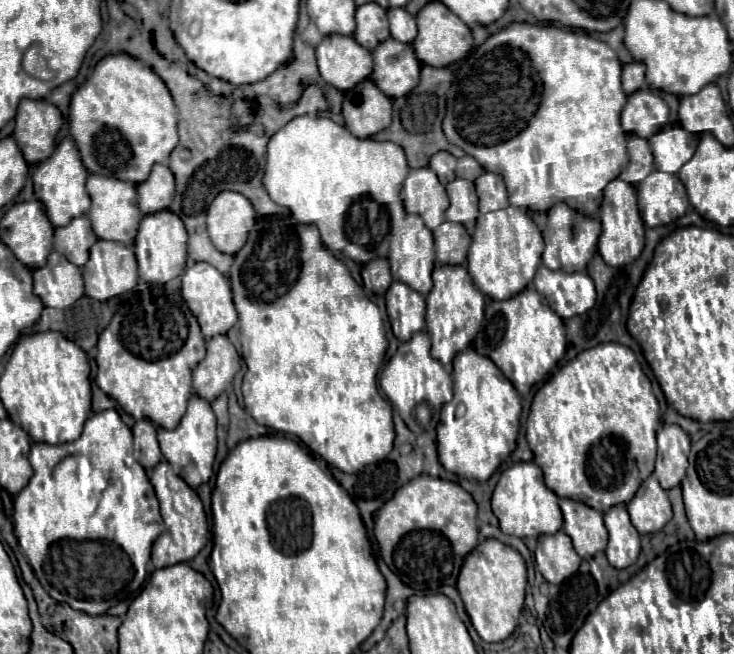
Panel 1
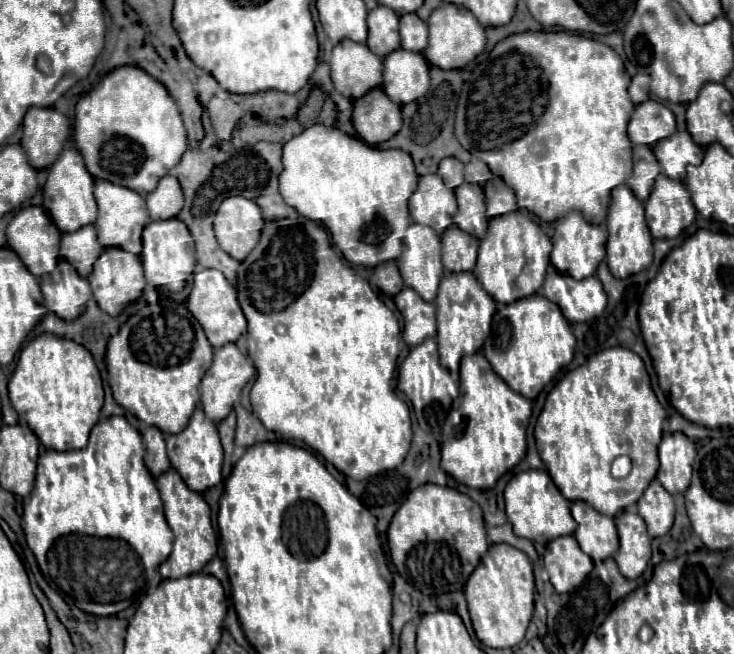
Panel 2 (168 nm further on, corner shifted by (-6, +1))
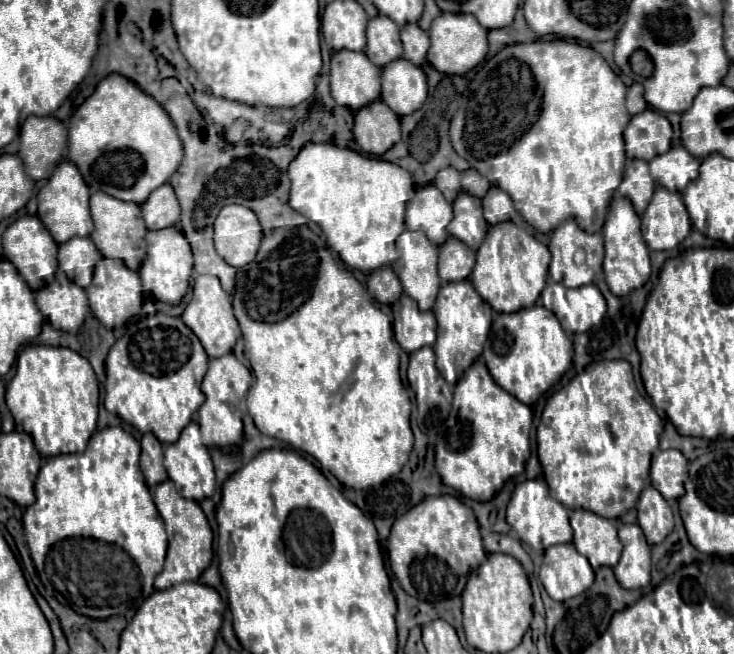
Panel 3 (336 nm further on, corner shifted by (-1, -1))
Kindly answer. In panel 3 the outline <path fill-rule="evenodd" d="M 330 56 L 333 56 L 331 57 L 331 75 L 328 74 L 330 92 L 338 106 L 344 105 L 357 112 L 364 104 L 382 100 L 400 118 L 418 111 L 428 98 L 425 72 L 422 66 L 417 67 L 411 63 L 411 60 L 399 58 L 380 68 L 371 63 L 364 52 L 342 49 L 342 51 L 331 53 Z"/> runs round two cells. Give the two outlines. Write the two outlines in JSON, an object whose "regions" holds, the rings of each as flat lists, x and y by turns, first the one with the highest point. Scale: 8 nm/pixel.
{"regions":[[[342,49,342,51,331,53,330,56,333,56,331,57,331,75,328,74,330,92,338,106,344,105,357,112,364,104,380,100,380,72,382,72,382,68,371,63,364,52]],[[392,60,380,72,380,100,403,117,418,111,428,98,427,79,422,66,417,67,411,60]]]}

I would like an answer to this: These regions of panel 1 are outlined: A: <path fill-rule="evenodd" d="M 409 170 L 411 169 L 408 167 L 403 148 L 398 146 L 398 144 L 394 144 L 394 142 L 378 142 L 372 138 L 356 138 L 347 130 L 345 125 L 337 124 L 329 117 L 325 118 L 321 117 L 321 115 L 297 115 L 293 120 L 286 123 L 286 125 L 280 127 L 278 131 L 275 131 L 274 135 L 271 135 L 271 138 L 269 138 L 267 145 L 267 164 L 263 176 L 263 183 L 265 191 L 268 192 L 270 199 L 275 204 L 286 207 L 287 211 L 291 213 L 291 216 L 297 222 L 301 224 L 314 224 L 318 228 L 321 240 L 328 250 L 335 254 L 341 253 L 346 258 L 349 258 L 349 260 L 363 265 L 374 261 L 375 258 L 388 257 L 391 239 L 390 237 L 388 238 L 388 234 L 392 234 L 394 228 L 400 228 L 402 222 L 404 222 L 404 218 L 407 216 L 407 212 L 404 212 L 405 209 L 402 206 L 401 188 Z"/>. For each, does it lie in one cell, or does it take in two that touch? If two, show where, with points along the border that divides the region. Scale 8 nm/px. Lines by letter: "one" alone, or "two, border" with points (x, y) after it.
A: one

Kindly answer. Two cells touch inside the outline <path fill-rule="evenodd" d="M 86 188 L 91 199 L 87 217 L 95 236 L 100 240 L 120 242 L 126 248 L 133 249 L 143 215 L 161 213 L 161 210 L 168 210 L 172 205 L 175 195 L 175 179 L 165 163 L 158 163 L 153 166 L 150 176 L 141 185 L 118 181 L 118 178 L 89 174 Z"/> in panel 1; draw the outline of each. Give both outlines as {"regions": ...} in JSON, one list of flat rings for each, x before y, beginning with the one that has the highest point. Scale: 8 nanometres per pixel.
{"regions":[[[158,163,153,166,148,179,137,185,138,209,142,215,161,213,170,208,174,195,174,174,165,163]],[[89,174,86,188,91,199,87,217,95,236,100,240,120,242,126,248,135,248,138,227,143,218,141,210,138,209,137,185,132,184,132,182,118,181,118,178]]]}

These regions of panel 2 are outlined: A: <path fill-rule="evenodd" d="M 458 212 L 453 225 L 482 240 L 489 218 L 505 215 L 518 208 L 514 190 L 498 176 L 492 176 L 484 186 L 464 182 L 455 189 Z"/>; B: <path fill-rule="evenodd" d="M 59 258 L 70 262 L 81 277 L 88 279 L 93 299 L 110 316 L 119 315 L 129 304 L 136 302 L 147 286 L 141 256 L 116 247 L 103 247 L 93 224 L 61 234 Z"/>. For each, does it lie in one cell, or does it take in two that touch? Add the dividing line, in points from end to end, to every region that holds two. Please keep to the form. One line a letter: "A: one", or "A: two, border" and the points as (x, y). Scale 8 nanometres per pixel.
A: two, border (483, 186), (485, 213), (488, 218)
B: two, border (104, 247), (94, 262), (87, 278)

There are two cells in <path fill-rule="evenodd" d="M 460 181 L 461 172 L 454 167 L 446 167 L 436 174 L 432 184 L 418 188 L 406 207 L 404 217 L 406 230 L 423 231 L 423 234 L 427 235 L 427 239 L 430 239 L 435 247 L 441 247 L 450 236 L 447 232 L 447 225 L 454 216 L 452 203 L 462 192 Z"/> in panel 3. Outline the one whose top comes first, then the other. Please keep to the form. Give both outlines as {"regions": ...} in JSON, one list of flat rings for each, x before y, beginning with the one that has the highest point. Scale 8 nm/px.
{"regions":[[[446,167,436,174,435,179,432,181,432,185,439,188,439,191,443,193,448,203,456,201,457,197,462,192,460,185,461,172,457,171,454,167]],[[435,185,418,188,409,200,404,217,406,230,423,231,435,247,441,247,449,238,447,225,453,219,452,204]]]}

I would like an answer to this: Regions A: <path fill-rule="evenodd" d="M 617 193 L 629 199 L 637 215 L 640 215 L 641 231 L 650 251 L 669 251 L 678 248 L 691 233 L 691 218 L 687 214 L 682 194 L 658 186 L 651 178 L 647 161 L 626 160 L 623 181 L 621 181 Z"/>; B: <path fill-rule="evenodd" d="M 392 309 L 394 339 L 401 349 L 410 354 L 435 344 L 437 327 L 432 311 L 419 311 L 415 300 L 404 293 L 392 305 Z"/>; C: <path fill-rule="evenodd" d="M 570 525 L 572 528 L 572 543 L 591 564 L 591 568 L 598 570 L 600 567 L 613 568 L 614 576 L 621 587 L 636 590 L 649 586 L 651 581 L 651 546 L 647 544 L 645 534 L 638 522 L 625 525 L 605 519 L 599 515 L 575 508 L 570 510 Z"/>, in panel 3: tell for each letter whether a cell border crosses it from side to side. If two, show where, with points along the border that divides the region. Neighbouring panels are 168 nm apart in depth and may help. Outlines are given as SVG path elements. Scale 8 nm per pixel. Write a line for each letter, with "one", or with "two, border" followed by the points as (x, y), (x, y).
A: two, border (657, 185), (649, 201), (640, 216)
B: one
C: two, border (618, 525), (617, 536), (622, 544), (622, 550), (614, 568)

